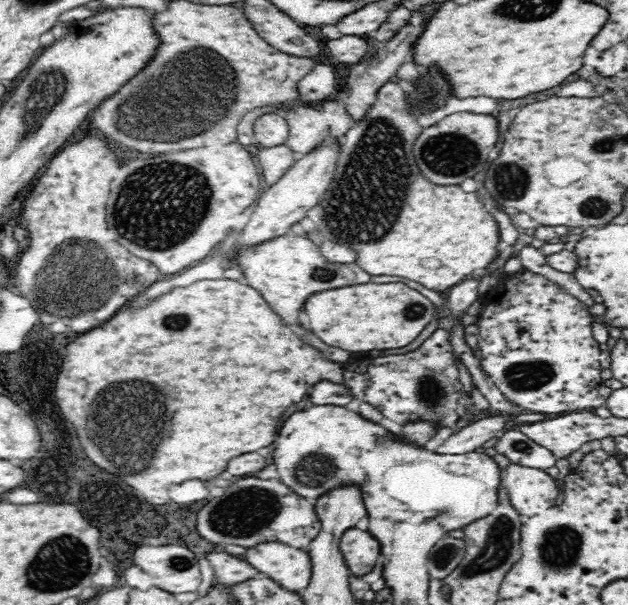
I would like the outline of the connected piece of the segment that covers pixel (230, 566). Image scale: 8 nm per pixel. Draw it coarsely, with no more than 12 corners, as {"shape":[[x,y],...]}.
{"shape":[[239,555],[205,556],[216,580],[235,585],[261,574]]}

